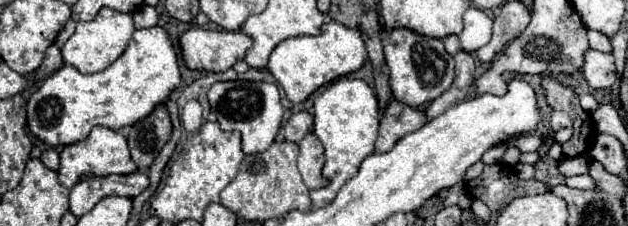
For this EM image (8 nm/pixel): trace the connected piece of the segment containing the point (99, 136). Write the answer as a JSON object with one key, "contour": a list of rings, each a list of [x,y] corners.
{"contour":[[[95,127],[85,141],[63,147],[61,167],[59,167],[57,175],[59,175],[59,181],[71,189],[73,185],[77,185],[81,181],[81,177],[101,177],[101,175],[111,175],[111,173],[129,175],[135,171],[137,171],[137,165],[133,163],[133,159],[129,155],[127,139],[119,131],[113,131],[107,127]]]}

